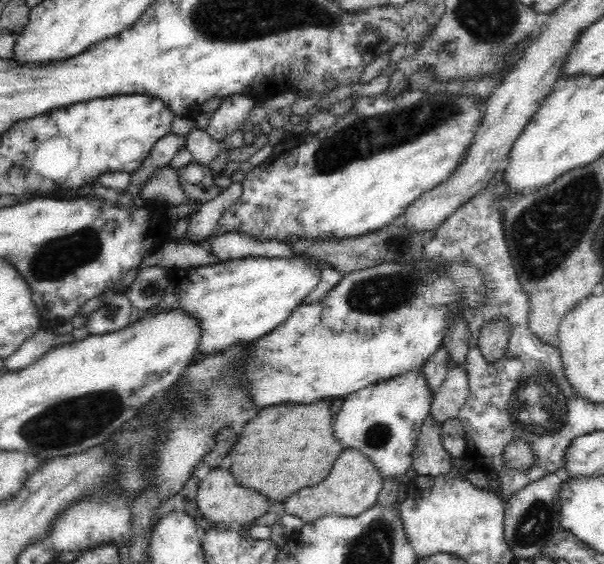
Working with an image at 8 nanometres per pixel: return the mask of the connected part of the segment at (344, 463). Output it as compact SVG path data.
M344 450L340 458L334 462L330 476L322 484L302 488L298 494L290 496L284 504L284 510L286 514L294 514L305 523L311 523L326 515L355 517L377 504L383 482L383 476L368 457L358 450Z

